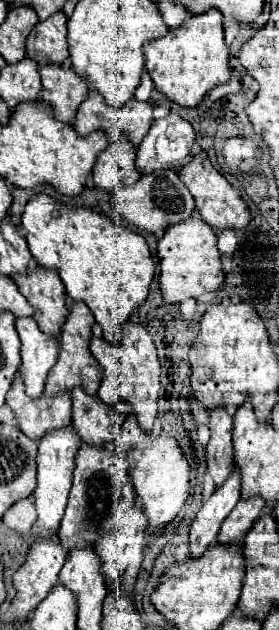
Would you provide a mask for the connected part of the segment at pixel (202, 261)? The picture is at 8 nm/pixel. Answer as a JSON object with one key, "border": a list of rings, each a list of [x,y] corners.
{"border":[[[189,217],[181,223],[169,225],[157,243],[159,259],[159,285],[165,303],[181,303],[187,297],[201,297],[203,293],[215,293],[221,289],[225,275],[221,271],[221,253],[217,249],[217,235],[199,217]]]}

